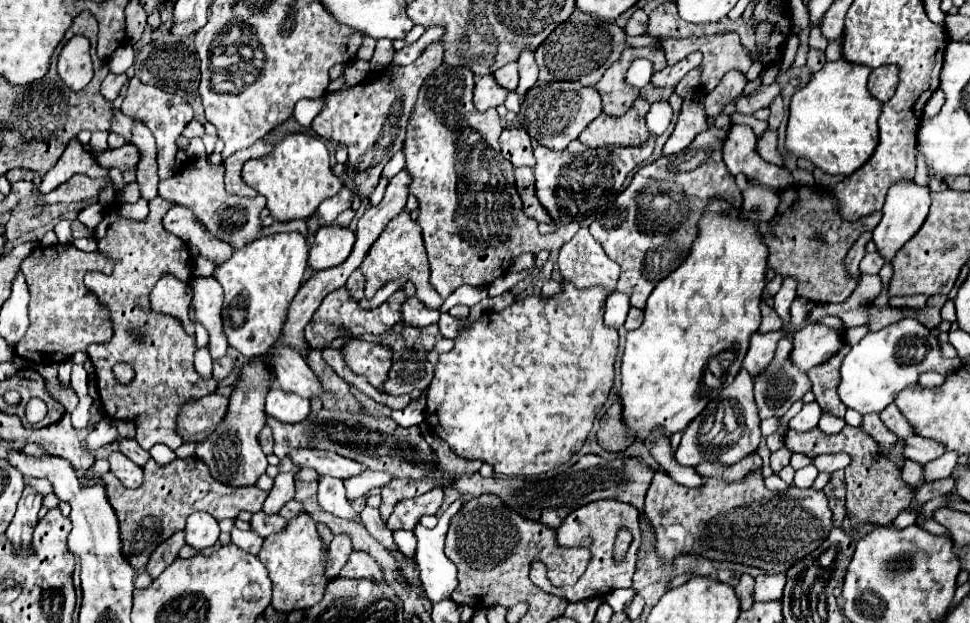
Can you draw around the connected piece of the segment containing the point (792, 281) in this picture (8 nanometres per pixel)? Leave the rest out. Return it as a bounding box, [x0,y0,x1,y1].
[773,276,797,324]

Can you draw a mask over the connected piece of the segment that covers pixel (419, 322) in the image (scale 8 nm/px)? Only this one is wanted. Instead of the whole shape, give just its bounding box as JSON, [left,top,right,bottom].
[401,298,439,328]

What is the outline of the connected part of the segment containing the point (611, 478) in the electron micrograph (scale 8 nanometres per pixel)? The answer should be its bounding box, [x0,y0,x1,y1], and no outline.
[449,454,655,528]

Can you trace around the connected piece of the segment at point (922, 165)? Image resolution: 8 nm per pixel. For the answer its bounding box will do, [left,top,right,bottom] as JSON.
[914,152,928,187]

